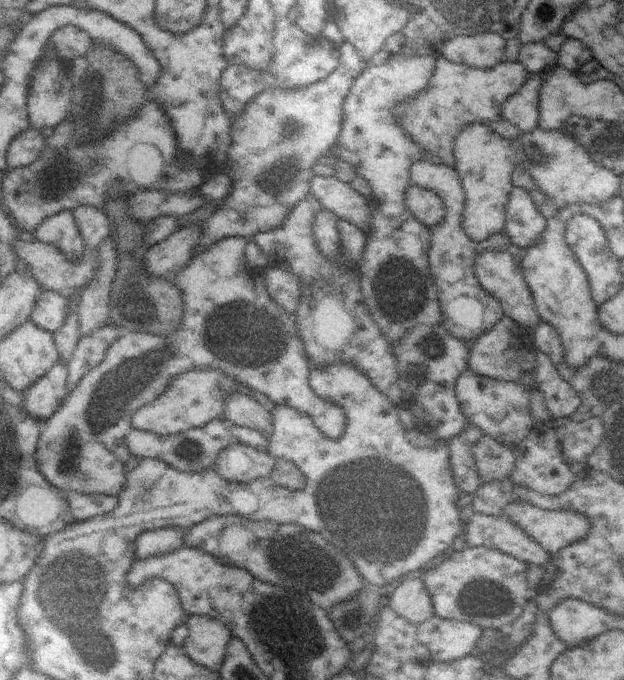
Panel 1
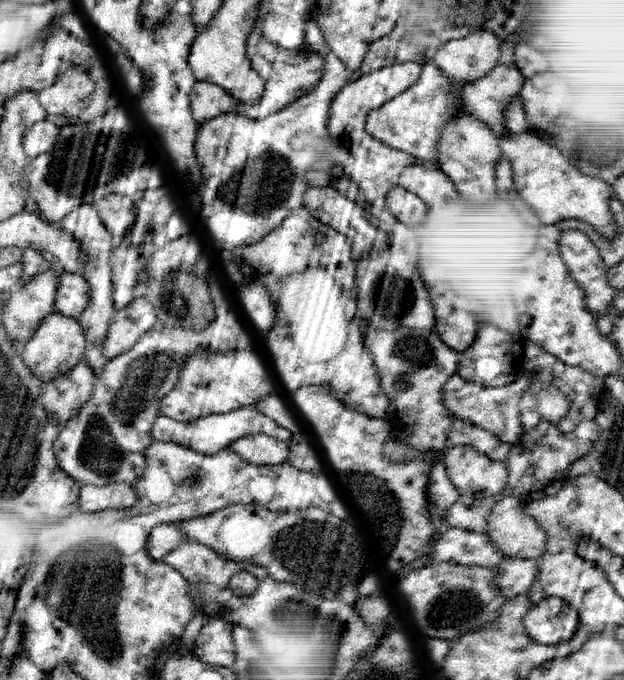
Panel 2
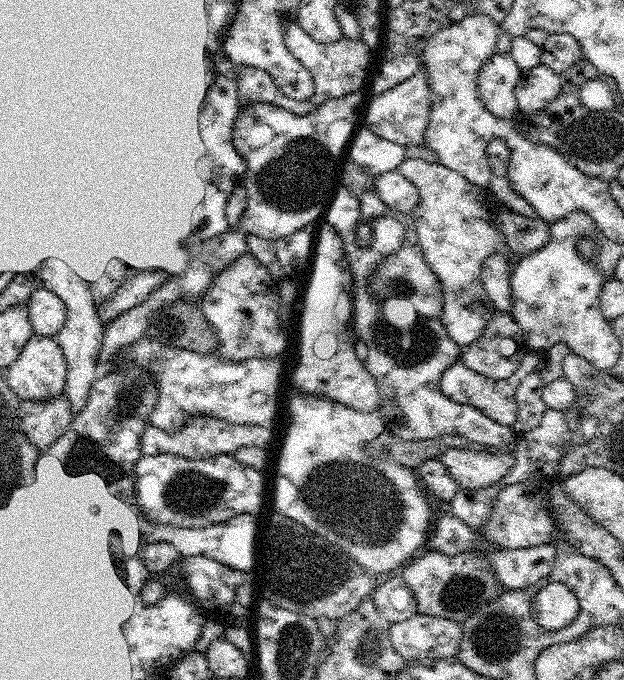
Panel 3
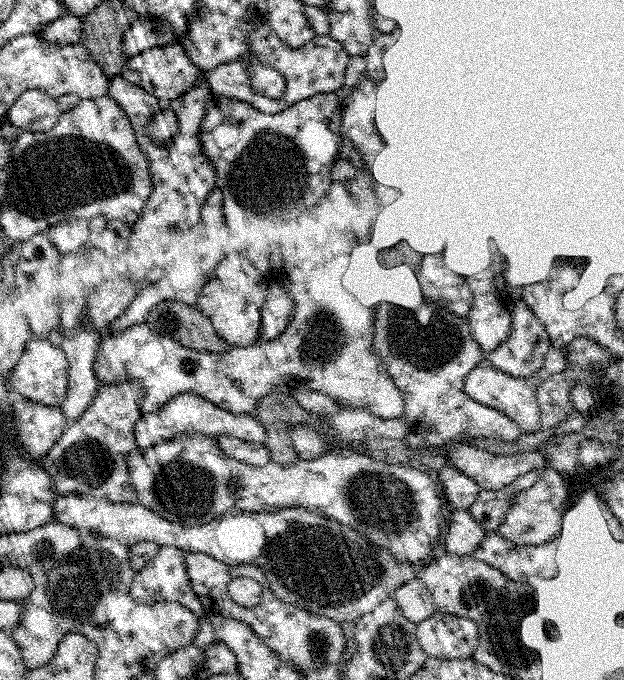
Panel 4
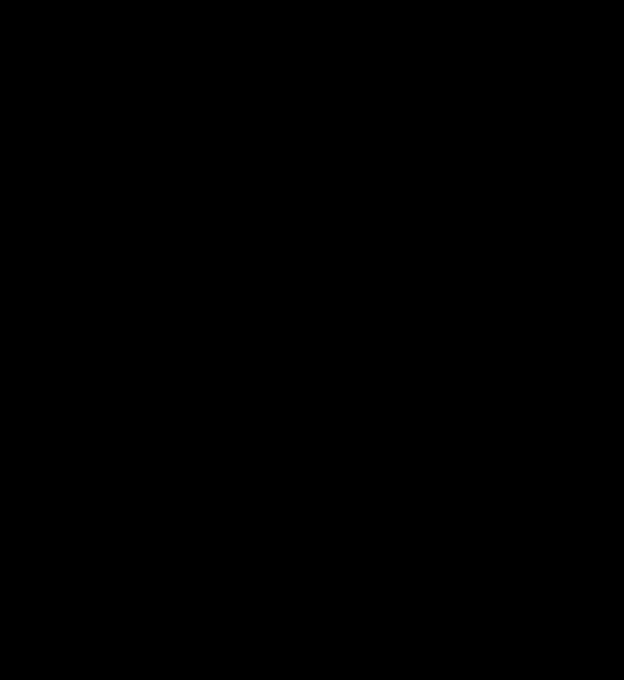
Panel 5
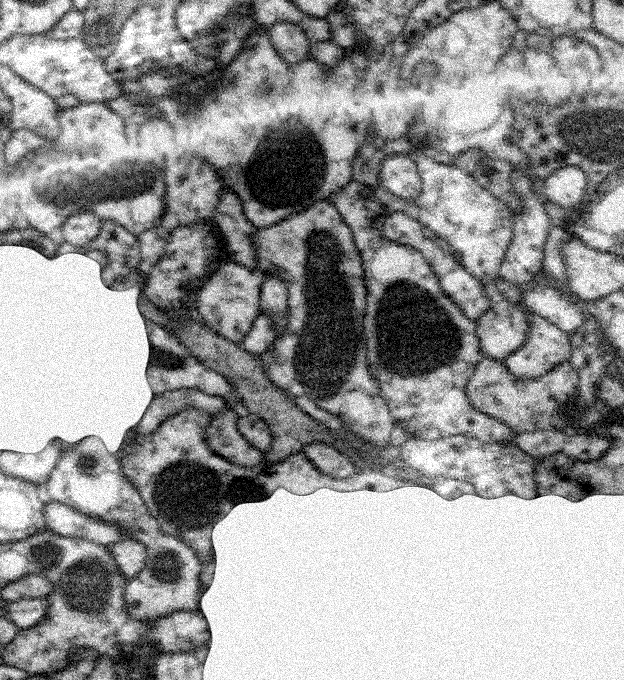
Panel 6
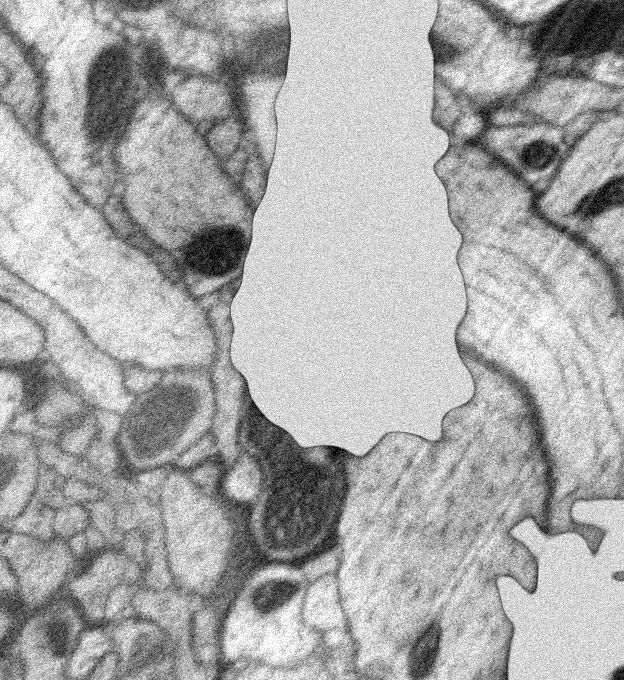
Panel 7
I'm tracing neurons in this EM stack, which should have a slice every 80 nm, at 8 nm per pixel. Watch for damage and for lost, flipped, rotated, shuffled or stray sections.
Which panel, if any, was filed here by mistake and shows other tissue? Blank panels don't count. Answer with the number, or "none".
7

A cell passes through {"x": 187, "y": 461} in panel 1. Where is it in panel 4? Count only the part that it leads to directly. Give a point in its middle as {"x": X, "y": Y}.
{"x": 188, "y": 412}

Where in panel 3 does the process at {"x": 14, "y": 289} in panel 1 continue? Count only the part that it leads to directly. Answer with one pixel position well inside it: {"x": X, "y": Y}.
{"x": 1, "y": 340}

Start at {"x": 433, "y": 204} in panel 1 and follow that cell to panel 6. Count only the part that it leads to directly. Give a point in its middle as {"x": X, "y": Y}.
{"x": 399, "y": 176}

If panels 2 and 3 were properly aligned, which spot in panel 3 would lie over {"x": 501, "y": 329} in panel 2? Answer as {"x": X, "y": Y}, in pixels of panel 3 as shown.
{"x": 505, "y": 320}

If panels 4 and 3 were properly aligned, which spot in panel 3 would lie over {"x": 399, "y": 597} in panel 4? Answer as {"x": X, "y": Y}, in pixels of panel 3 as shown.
{"x": 376, "y": 598}

